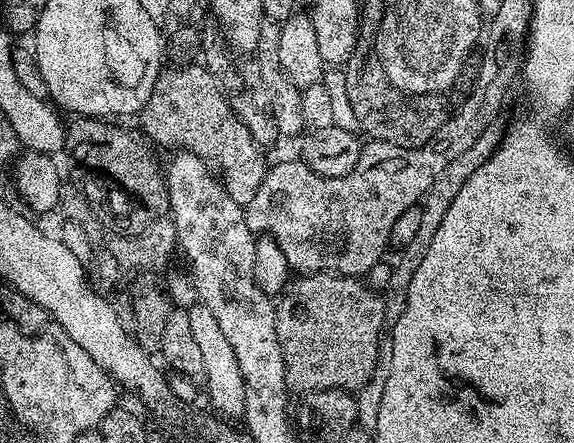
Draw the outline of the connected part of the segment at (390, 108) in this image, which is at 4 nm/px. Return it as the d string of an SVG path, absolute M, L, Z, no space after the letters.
M376 55L369 59L356 59L356 63L347 63L344 76L346 77L346 94L350 97L350 106L354 109L354 117L358 117L360 131L369 140L386 141L399 147L424 147L446 125L449 112L440 111L439 94L428 94L419 97L409 97L398 90L387 79L386 73L376 71L379 62Z

